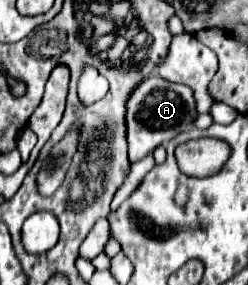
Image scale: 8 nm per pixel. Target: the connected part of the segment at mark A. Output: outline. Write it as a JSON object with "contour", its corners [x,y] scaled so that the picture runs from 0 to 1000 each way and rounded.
{"contour":[[[637,260],[589,274],[524,323],[524,344],[508,351],[508,498],[516,498],[524,568],[581,554],[589,540],[621,533],[629,512],[669,505],[710,470],[766,456],[782,414],[790,386],[766,309],[669,288]]]}

